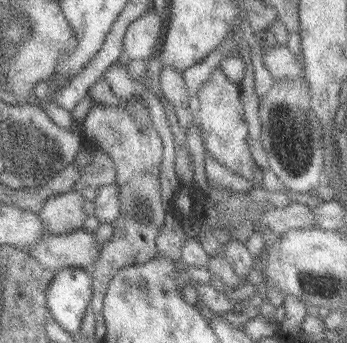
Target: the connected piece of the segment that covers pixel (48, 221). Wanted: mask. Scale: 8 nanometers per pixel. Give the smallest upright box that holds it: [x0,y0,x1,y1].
[38,190,88,235]

